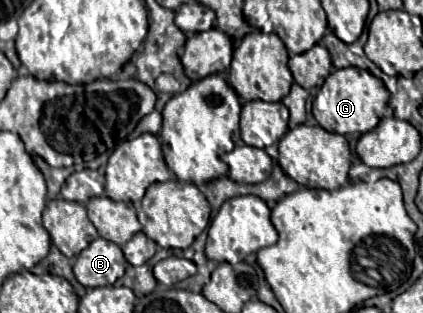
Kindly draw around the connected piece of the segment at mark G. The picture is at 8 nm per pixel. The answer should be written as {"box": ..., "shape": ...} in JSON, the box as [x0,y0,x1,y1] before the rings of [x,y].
{"box":[312,67,390,135],"shape":[[[354,67],[336,69],[326,77],[324,85],[320,87],[318,95],[314,97],[312,115],[320,123],[322,129],[332,131],[332,133],[340,133],[340,135],[368,133],[384,117],[388,97],[390,97],[388,89],[372,73],[360,71],[360,69],[354,69]]]}

